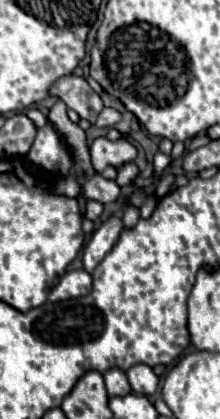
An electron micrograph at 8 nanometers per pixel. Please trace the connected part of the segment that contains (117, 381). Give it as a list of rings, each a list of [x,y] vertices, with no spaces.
[[[111,368],[103,374],[105,378],[105,386],[107,386],[107,392],[109,396],[127,396],[131,392],[129,388],[129,382],[127,382],[127,376],[123,370],[119,368]]]

